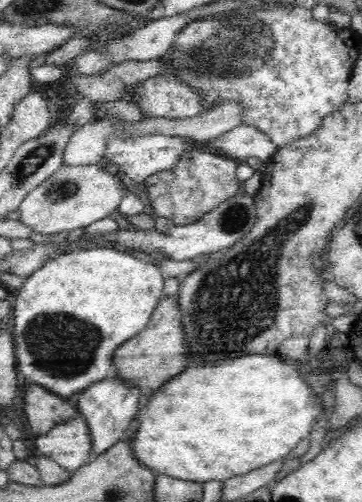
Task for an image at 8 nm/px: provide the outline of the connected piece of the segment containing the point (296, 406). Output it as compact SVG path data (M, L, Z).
M251 355L251 357L239 357L235 361L231 359L231 361L223 361L223 363L215 363L215 365L189 367L181 375L171 379L167 385L163 385L158 389L159 391L153 391L155 397L150 399L148 404L139 412L138 426L135 433L133 433L133 441L131 441L132 453L139 460L139 463L153 470L155 474L165 474L175 479L201 483L225 481L234 475L249 473L253 469L259 469L259 467L265 467L273 461L279 461L281 457L285 457L290 451L293 451L307 435L311 435L311 431L315 429L315 423L317 423L317 419L323 411L321 398L311 390L311 386L305 380L305 375L299 373L297 366L288 365L275 355Z

